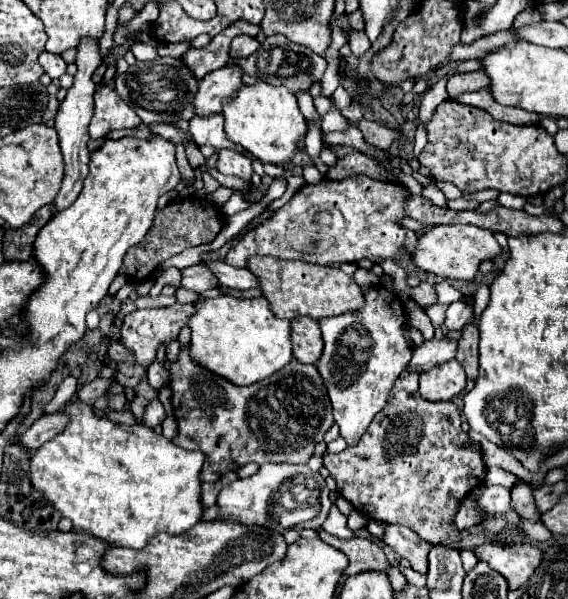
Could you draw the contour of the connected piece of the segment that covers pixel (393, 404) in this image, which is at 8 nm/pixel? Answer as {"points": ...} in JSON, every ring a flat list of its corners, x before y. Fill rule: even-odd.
{"points":[[402,372,394,382,386,408,374,416,374,422,368,426,366,434,356,446,348,446,340,454,328,454,324,466,330,470,330,476,336,480,340,496,344,496,358,512,370,520,384,524,404,524,412,528,420,538,432,546,448,546,462,550,460,530,454,526,454,516,460,508,460,502,484,484,486,464,478,448,464,448,470,444,470,436,460,428,462,416,454,402,428,402,418,394,418,374]]}

